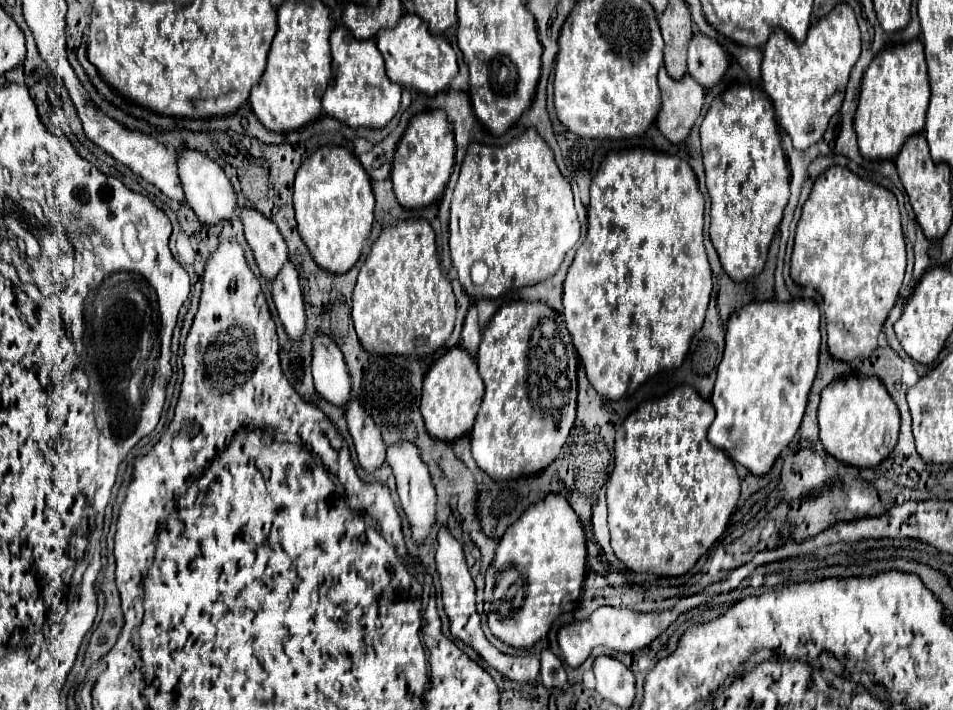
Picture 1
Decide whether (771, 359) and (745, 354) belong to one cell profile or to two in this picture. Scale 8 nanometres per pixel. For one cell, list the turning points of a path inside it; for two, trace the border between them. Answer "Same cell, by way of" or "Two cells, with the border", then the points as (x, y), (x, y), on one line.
Same cell, by way of (767, 340)

